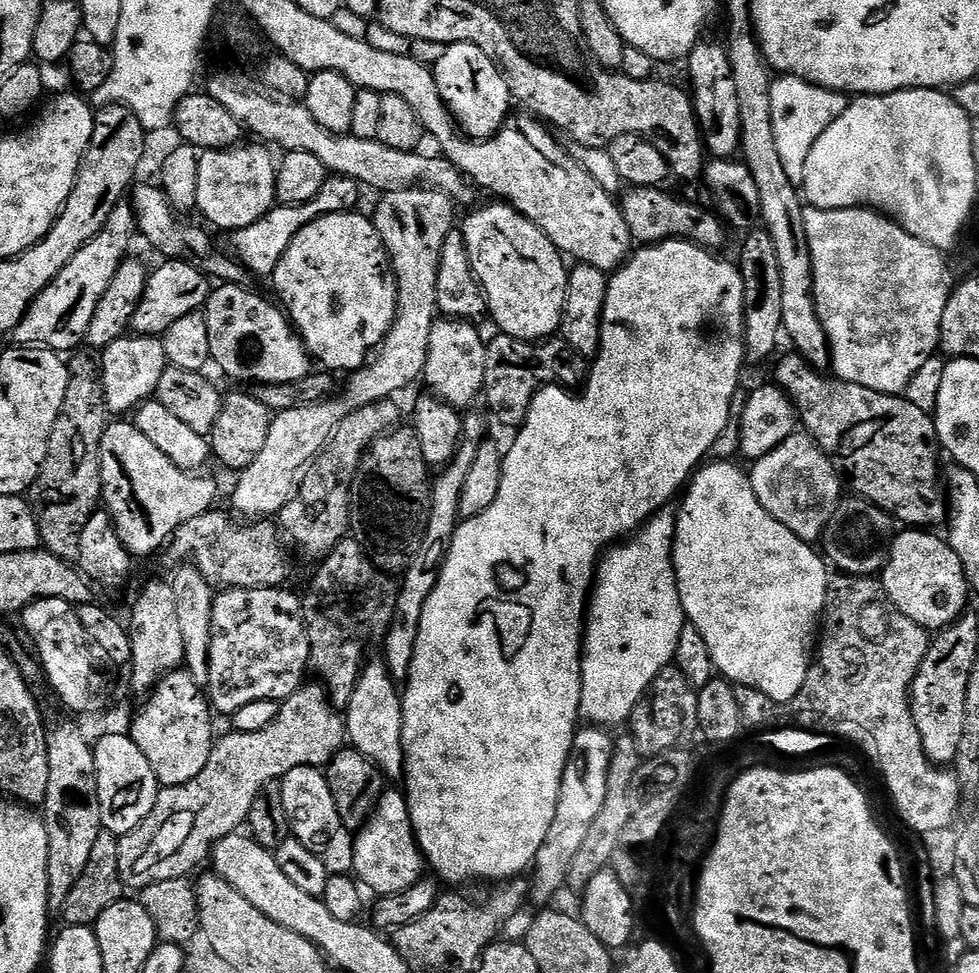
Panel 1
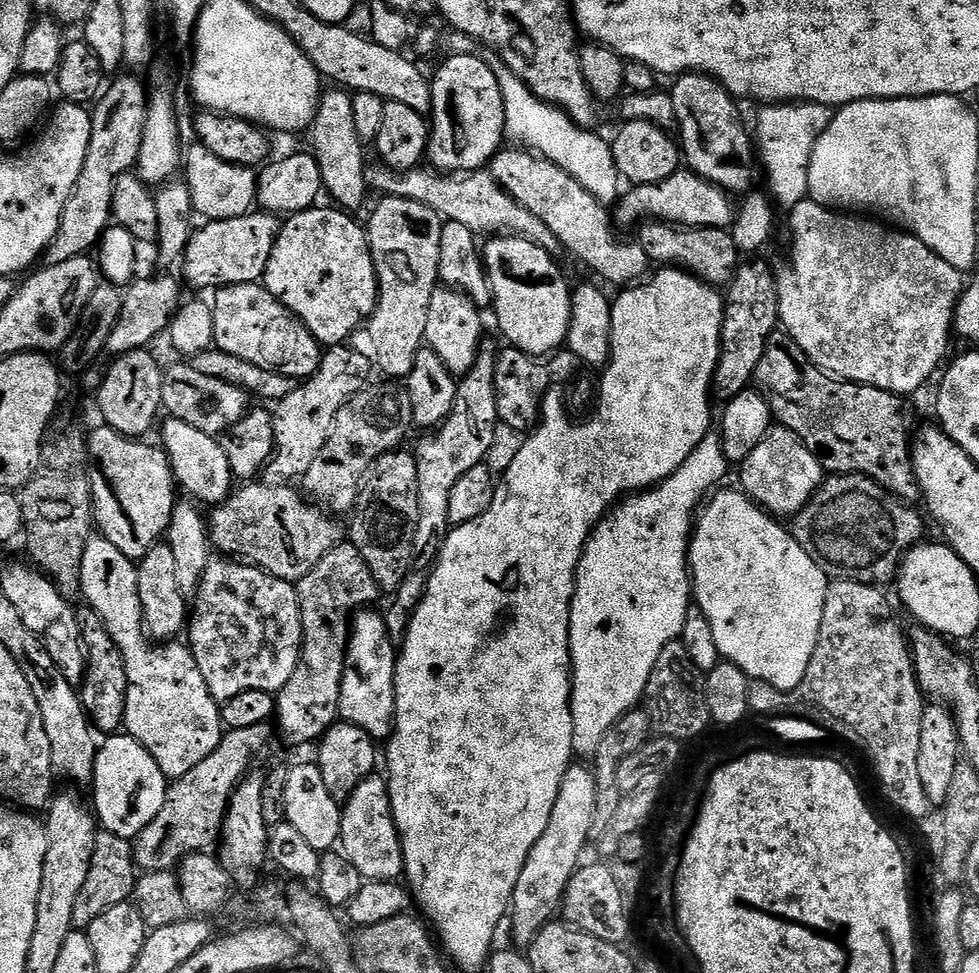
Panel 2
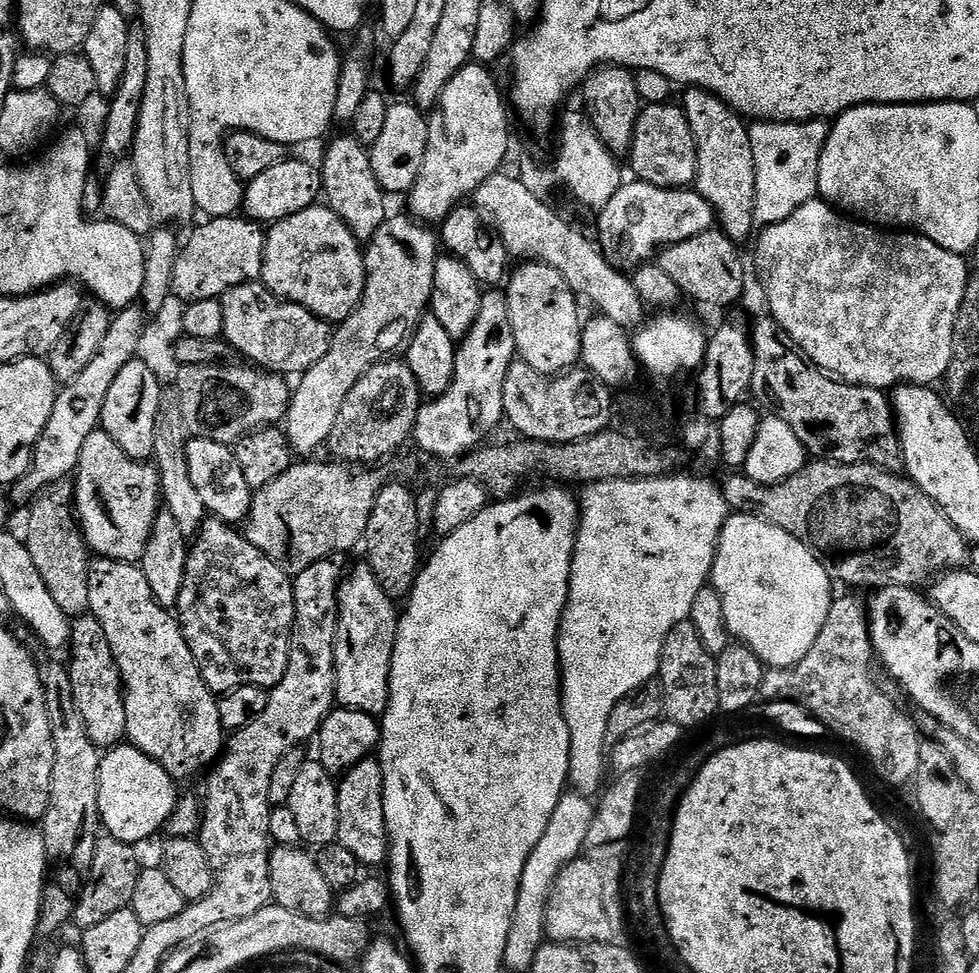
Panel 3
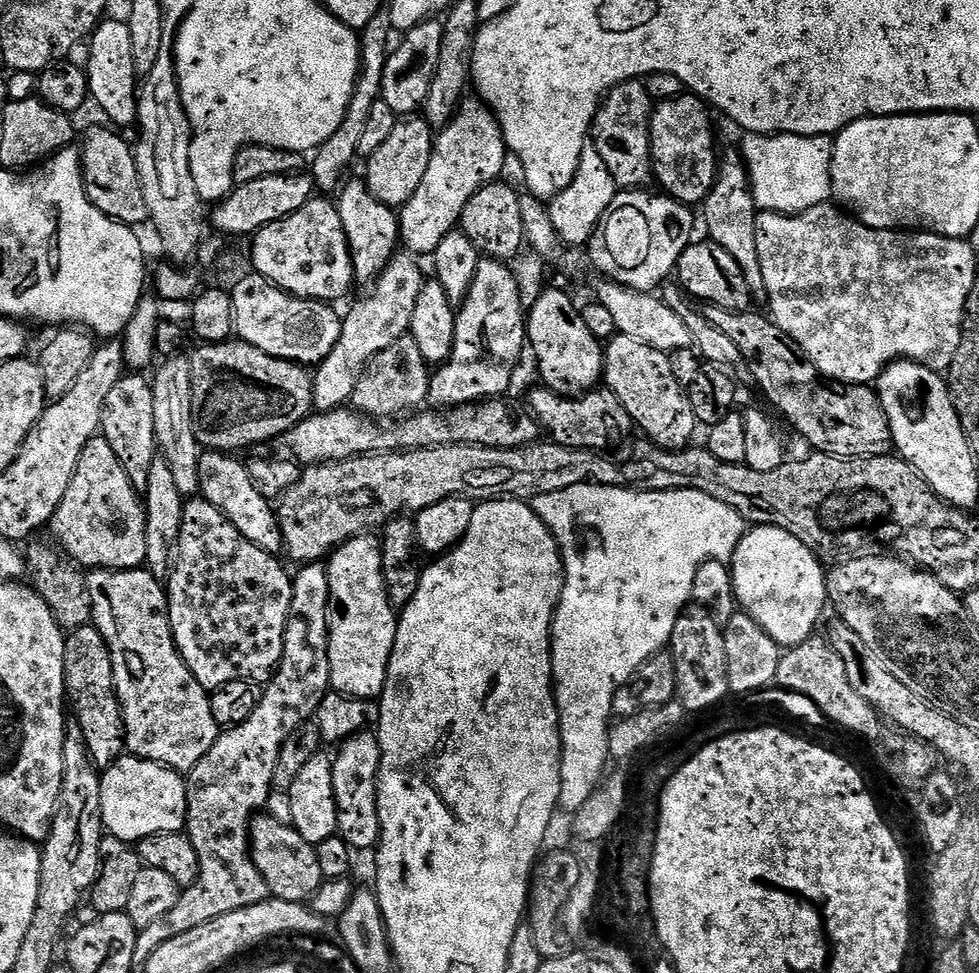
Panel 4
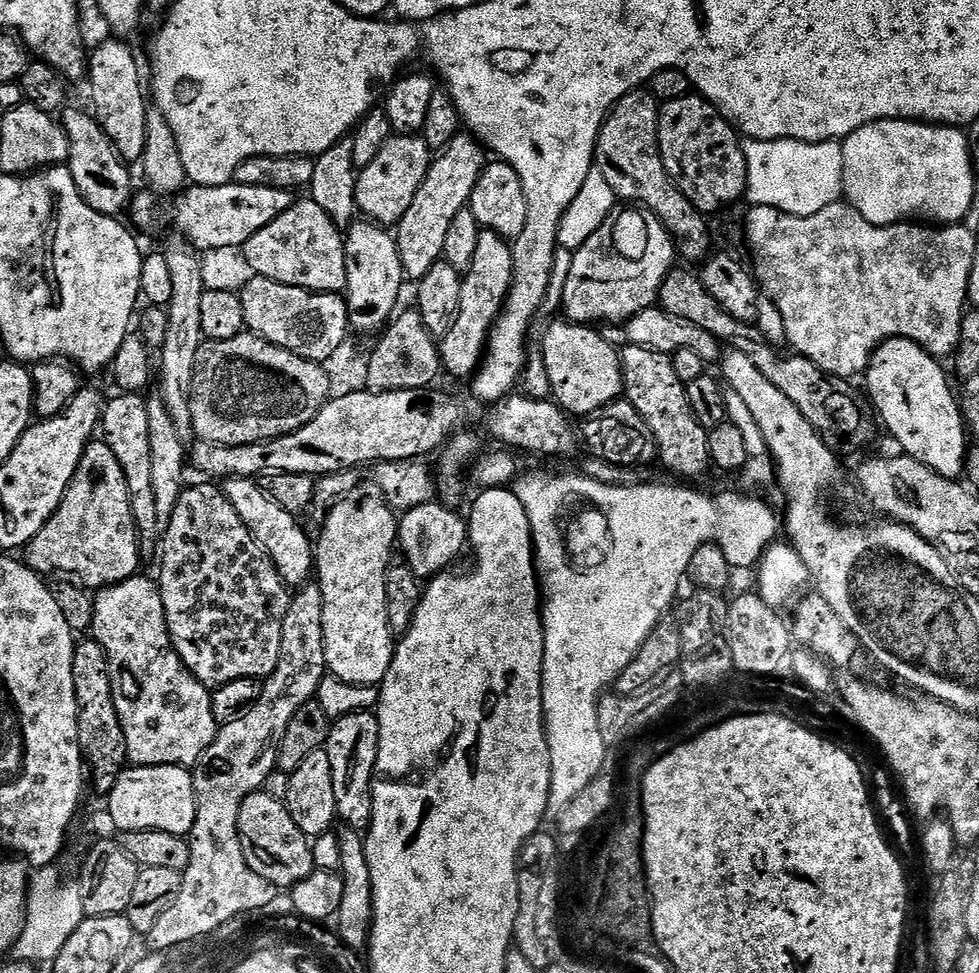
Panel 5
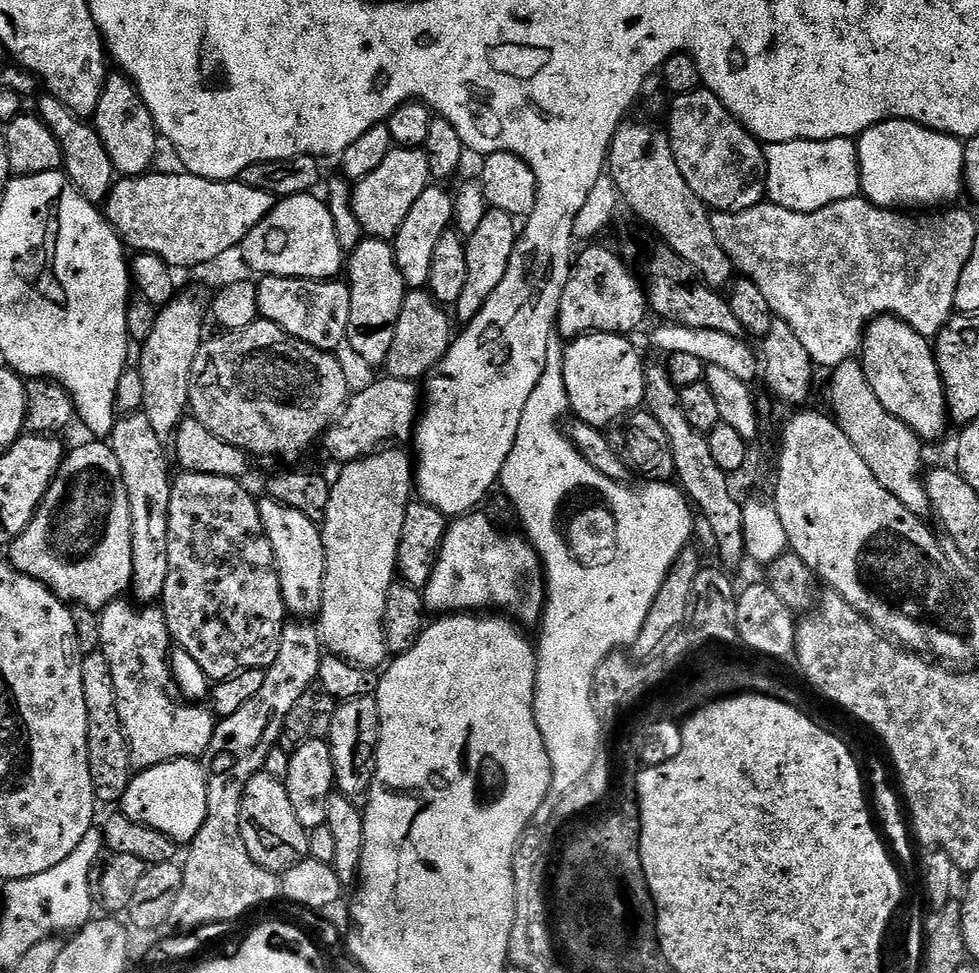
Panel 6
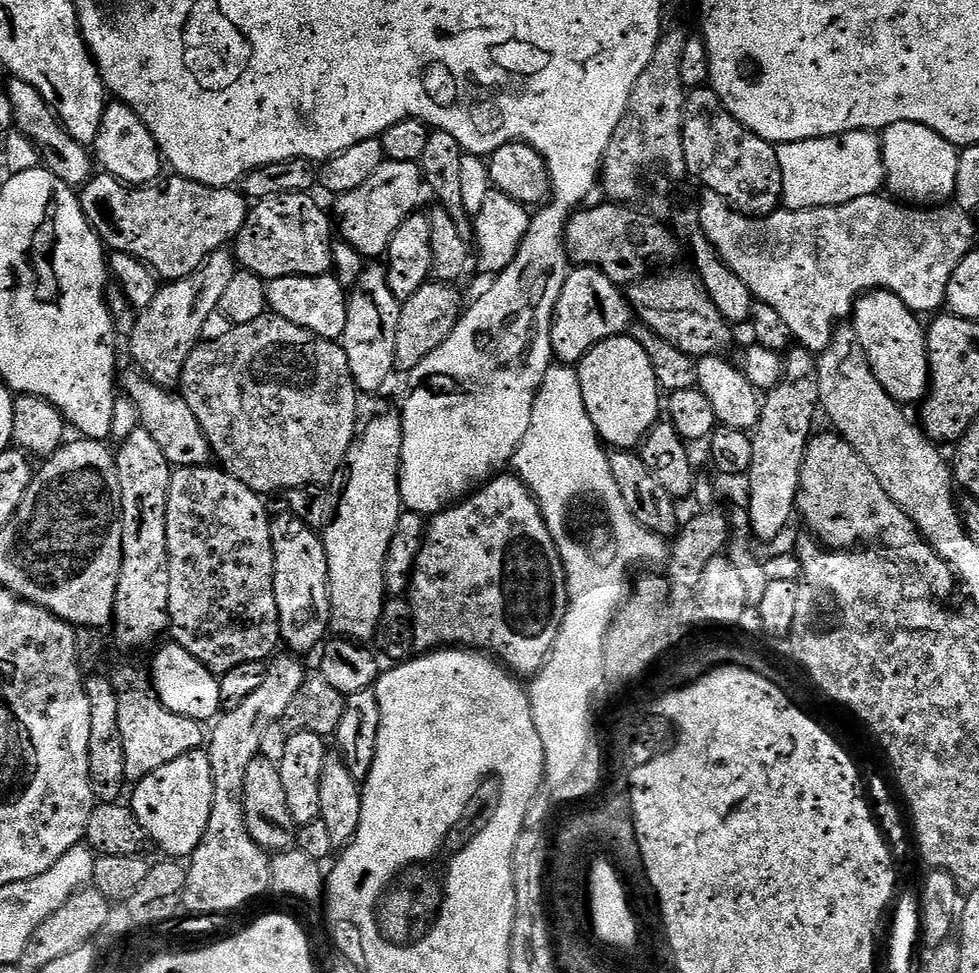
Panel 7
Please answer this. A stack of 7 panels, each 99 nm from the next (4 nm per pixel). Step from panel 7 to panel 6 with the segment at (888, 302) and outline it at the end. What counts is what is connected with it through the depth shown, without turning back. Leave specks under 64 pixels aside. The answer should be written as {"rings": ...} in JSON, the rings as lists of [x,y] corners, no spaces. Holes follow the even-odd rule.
{"rings":[[[878,316],[864,329],[862,363],[870,386],[874,386],[874,394],[878,394],[878,402],[894,418],[906,422],[921,441],[936,440],[950,428],[944,383],[929,337],[918,334],[896,316]]]}

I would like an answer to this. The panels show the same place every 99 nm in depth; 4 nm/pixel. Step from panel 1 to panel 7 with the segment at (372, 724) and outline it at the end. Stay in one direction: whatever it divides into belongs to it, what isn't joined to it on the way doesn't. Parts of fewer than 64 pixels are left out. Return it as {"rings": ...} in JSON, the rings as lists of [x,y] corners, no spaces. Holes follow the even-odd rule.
{"rings":[[[376,416],[368,425],[359,429],[350,450],[340,467],[339,479],[345,480],[344,493],[334,508],[332,521],[323,529],[322,539],[328,559],[328,593],[332,607],[331,631],[337,637],[368,642],[376,635],[378,618],[382,618],[384,591],[384,563],[386,550],[390,550],[390,538],[398,526],[402,511],[400,503],[400,459],[402,458],[402,422],[400,416]]]}

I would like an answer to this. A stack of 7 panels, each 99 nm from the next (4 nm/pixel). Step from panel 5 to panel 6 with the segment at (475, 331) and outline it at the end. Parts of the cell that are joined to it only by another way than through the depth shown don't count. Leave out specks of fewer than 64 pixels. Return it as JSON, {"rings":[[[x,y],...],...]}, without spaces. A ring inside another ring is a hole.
{"rings":[[[489,208],[486,218],[482,218],[478,230],[466,238],[464,249],[466,250],[466,290],[462,290],[462,298],[454,306],[455,319],[467,322],[475,318],[486,306],[486,298],[498,290],[498,282],[502,282],[506,275],[510,254],[514,254],[514,246],[518,235],[518,224],[513,216],[506,214],[497,208]]]}

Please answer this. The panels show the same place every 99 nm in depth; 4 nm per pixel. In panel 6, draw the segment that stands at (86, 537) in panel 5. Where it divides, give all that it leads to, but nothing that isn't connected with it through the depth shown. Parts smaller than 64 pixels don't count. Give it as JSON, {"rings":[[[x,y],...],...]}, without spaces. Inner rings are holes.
{"rings":[[[92,443],[96,444],[80,444],[65,455],[30,526],[12,541],[10,559],[19,572],[44,584],[58,599],[72,606],[99,610],[131,589],[132,535],[130,502],[118,458],[114,458],[107,443]]]}

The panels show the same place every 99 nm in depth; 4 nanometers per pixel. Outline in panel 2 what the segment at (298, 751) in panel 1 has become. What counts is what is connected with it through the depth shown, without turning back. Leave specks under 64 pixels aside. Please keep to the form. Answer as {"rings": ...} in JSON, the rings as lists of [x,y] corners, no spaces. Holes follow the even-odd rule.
{"rings":[[[268,724],[246,726],[246,730],[228,730],[220,737],[220,745],[210,758],[198,762],[190,774],[171,781],[166,802],[158,810],[158,818],[135,837],[136,866],[141,873],[167,872],[195,852],[209,851],[220,840],[228,804],[241,780],[249,775],[252,759],[263,750],[271,738]]]}

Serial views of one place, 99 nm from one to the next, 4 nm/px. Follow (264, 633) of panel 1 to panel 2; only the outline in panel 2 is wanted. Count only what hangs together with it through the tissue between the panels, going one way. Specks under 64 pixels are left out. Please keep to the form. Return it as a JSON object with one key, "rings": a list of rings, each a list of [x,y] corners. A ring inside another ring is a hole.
{"rings":[[[236,558],[209,559],[204,581],[200,584],[190,612],[186,640],[194,654],[194,662],[198,662],[198,670],[202,670],[202,679],[216,701],[223,702],[238,694],[246,694],[246,690],[280,693],[286,682],[294,678],[294,670],[298,670],[300,651],[304,645],[302,610],[296,584],[274,578],[255,564],[241,562]]]}

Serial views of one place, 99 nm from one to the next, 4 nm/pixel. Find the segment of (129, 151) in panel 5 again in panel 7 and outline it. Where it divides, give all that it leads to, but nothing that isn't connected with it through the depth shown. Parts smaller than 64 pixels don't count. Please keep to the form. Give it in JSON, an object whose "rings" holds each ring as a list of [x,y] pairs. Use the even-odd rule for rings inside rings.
{"rings":[[[119,102],[109,103],[104,109],[102,126],[94,145],[94,156],[107,175],[118,178],[129,186],[155,185],[161,179],[160,167],[163,169],[166,164],[154,134],[150,134],[142,118],[138,118],[138,114],[129,104]]]}

